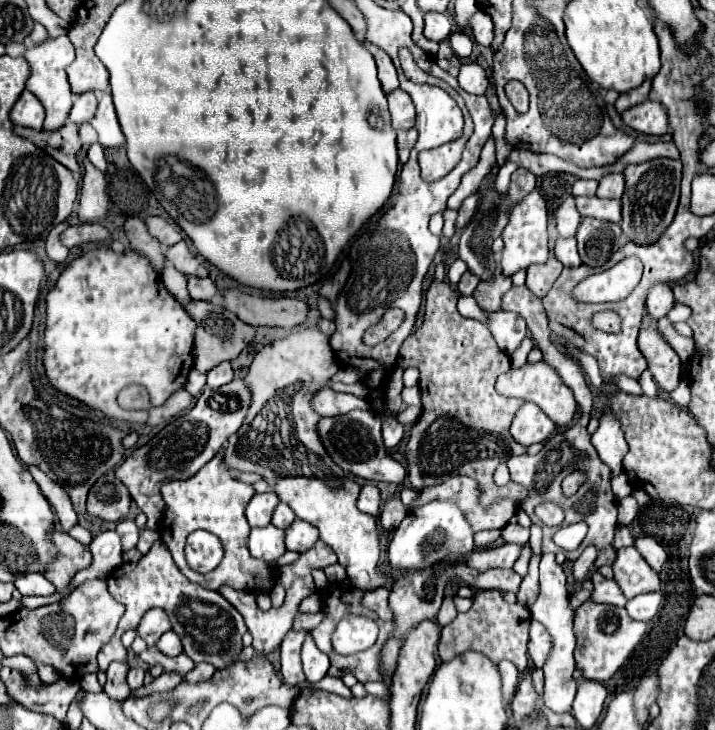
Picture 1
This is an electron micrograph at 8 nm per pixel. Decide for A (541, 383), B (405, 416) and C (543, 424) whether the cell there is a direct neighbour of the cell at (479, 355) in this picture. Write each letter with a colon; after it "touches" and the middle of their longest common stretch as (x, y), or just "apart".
A: touches (505, 395)
B: touches (419, 416)
C: touches (509, 427)

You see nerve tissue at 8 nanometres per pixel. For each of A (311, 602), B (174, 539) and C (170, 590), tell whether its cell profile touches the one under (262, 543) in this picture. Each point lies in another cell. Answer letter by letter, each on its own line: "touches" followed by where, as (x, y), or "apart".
A: apart
B: touches (251, 553)
C: apart

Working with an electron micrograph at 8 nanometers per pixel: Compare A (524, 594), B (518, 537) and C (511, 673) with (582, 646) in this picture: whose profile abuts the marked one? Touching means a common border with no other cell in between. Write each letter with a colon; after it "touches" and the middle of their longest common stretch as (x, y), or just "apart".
A: apart
B: apart
C: apart

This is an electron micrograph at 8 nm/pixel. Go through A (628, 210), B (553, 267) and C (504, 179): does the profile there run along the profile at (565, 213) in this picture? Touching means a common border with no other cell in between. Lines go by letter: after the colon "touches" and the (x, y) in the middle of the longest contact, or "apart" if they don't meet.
A: apart
B: apart
C: apart

